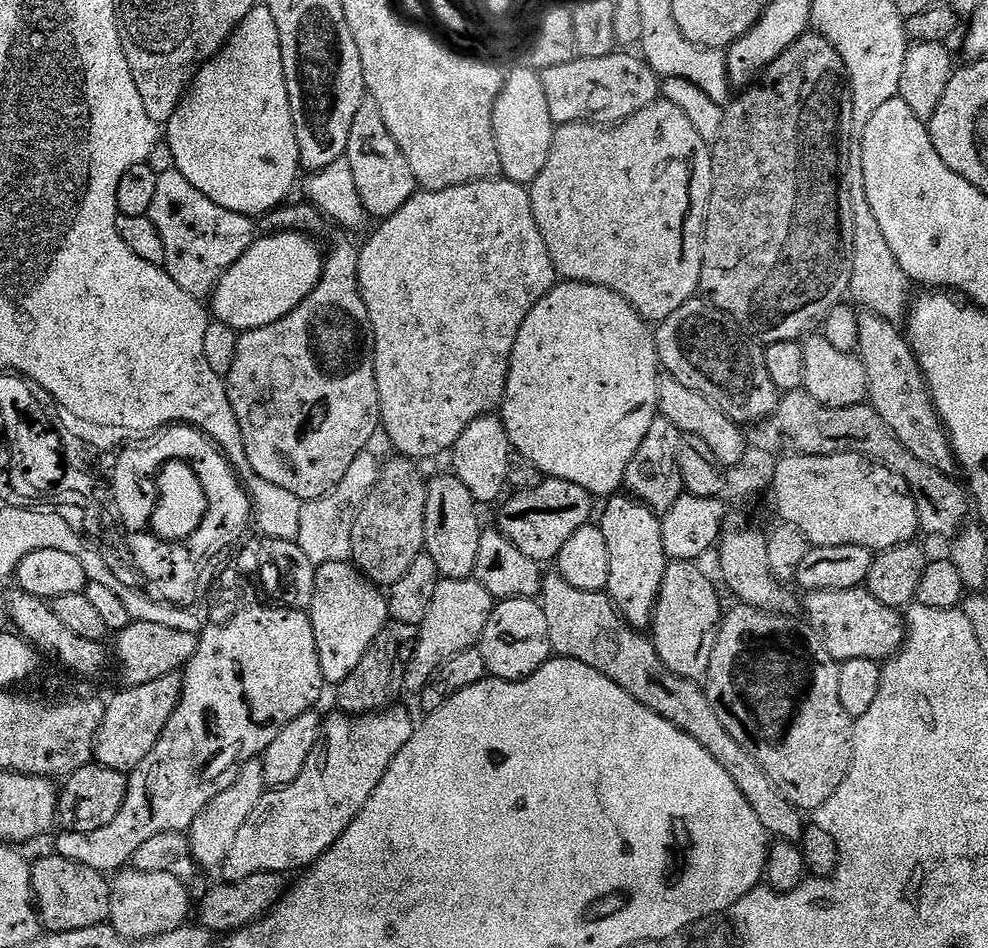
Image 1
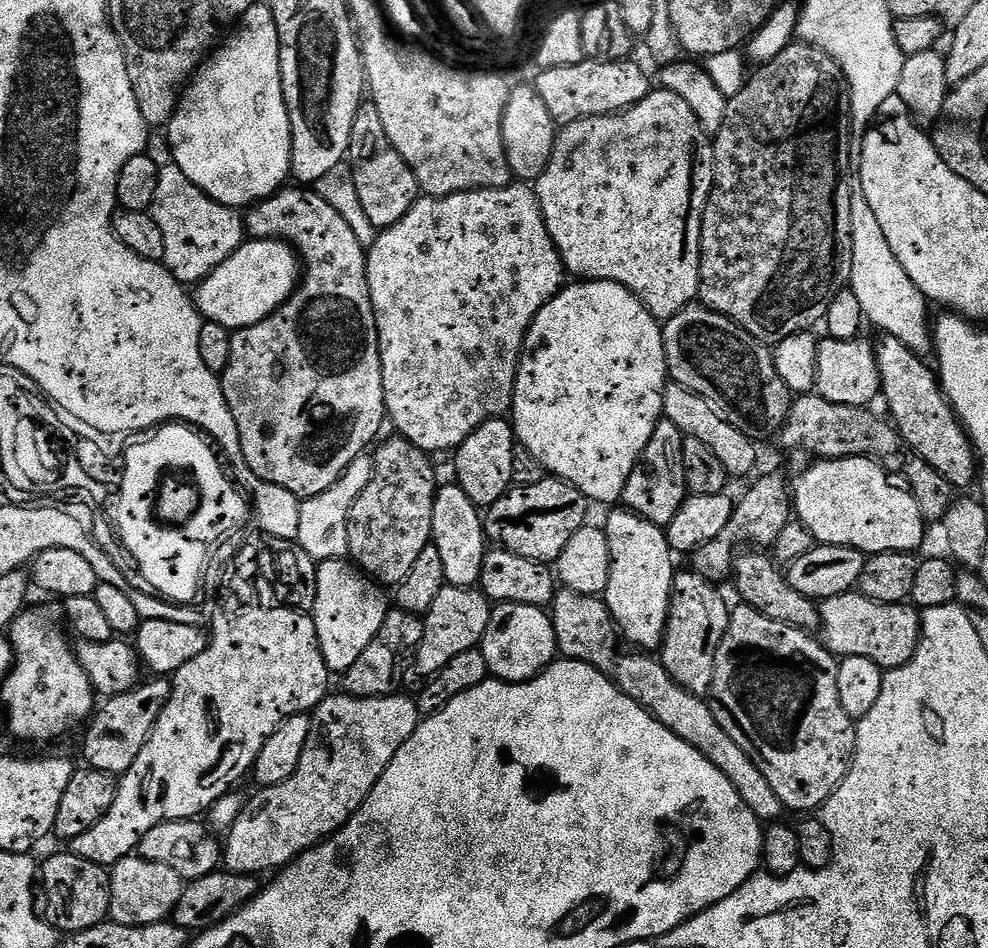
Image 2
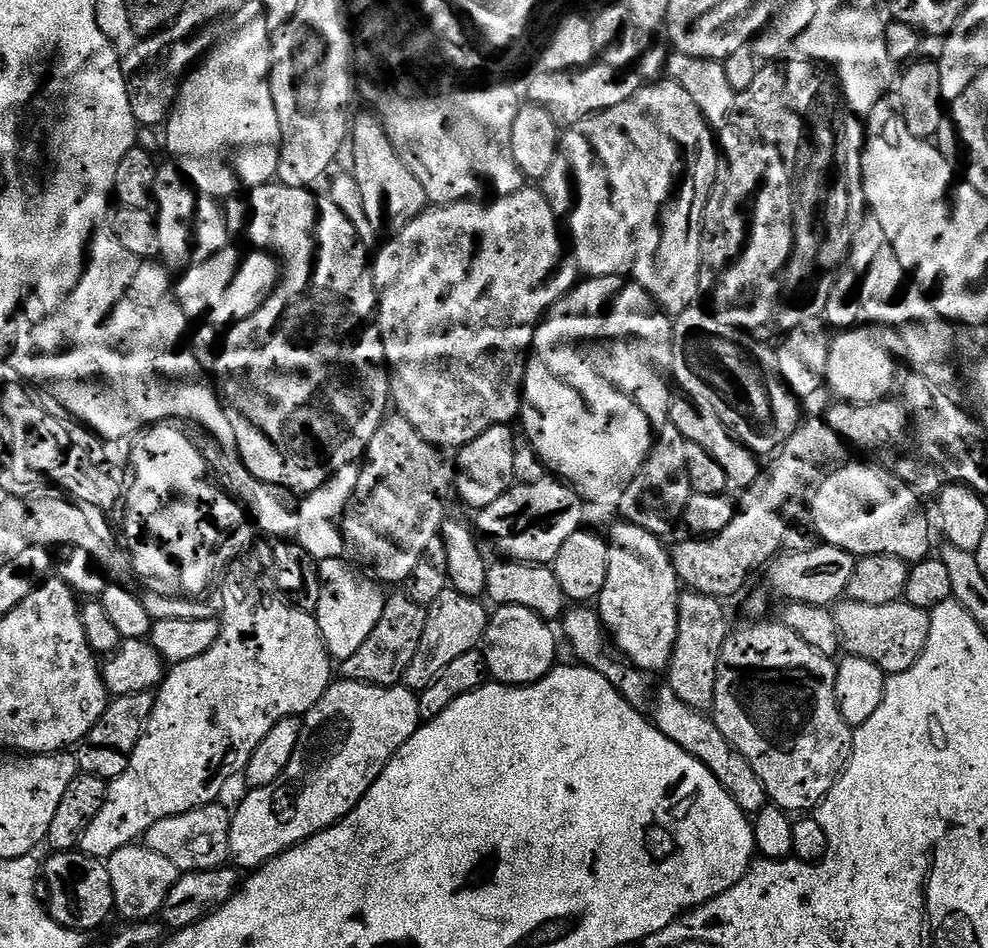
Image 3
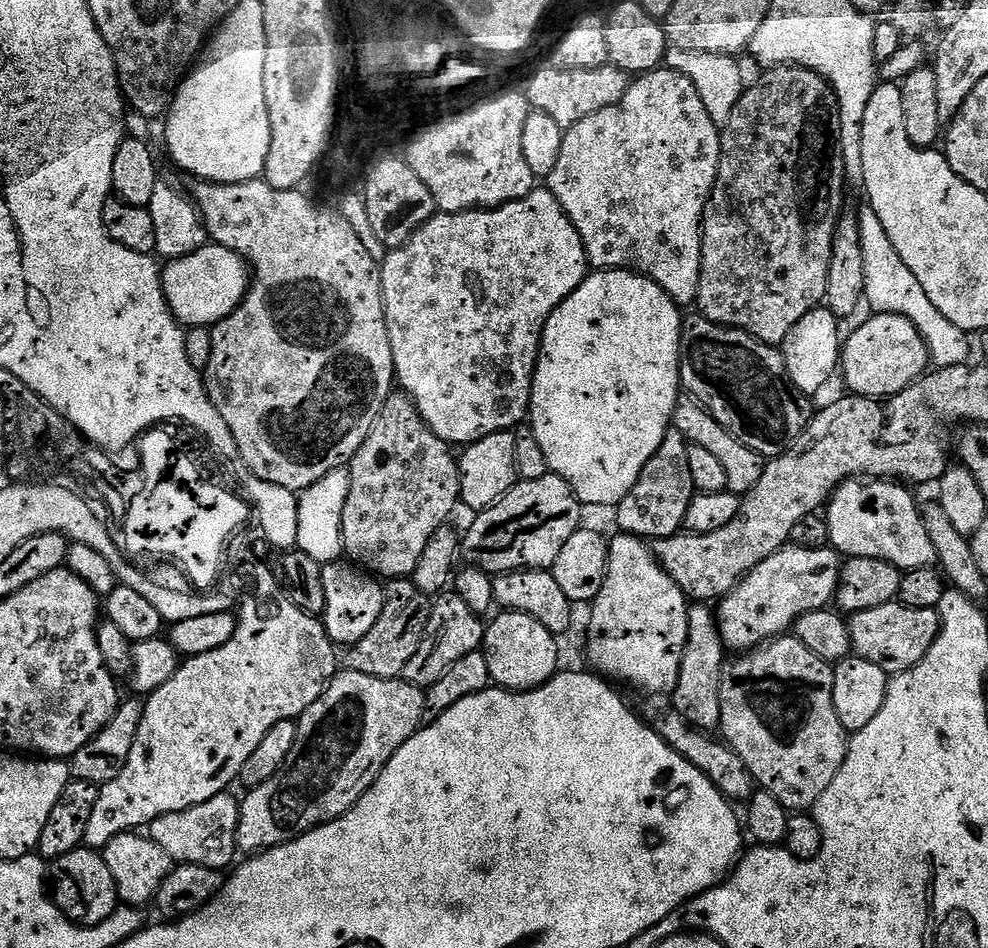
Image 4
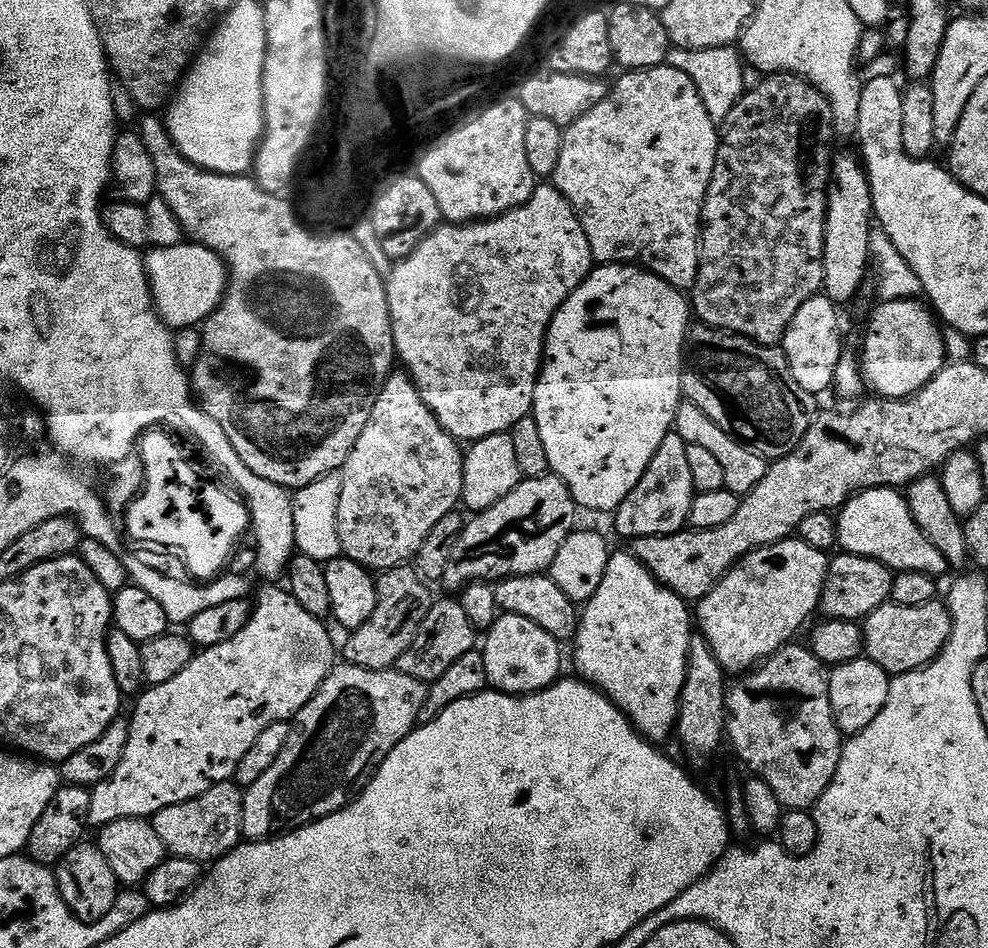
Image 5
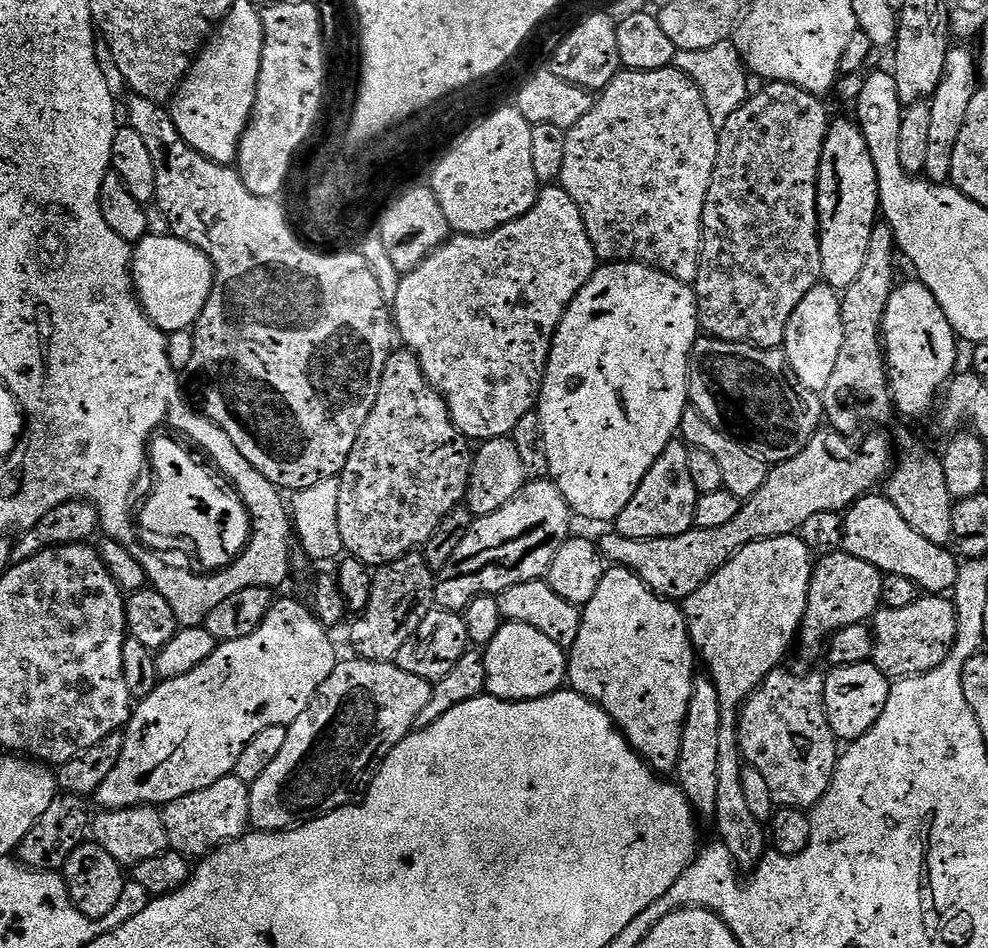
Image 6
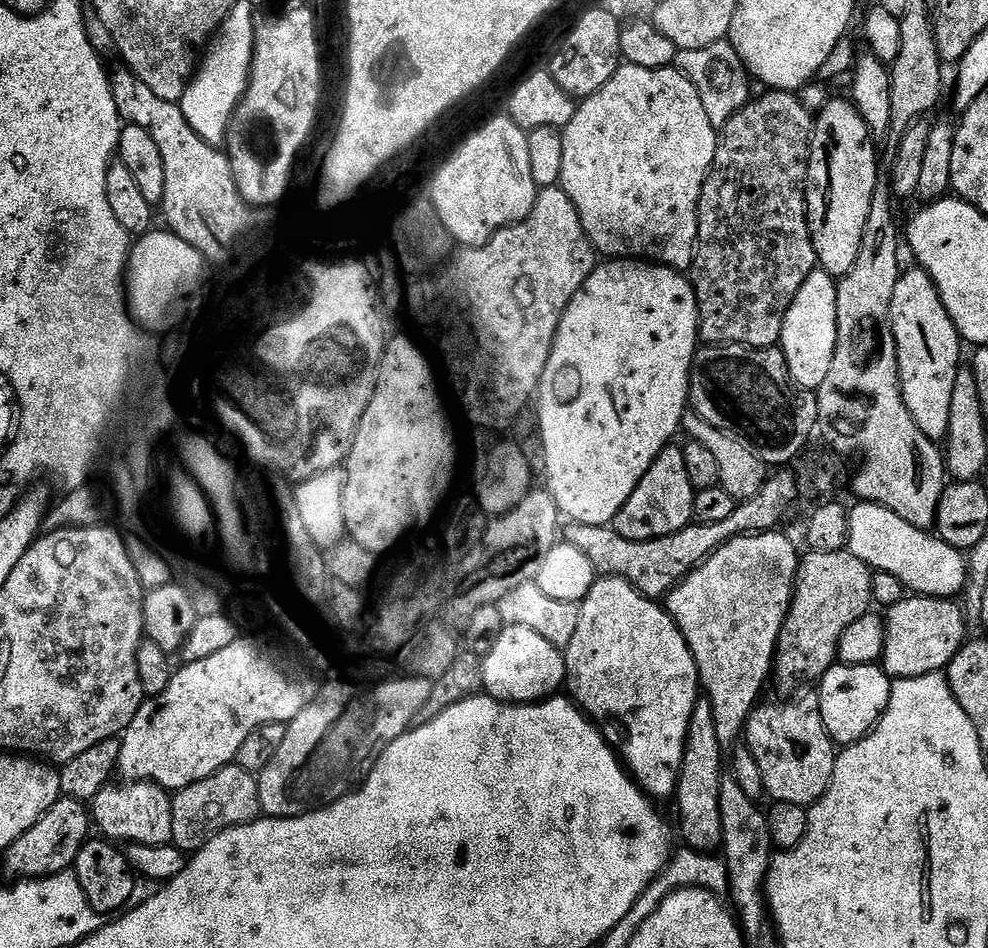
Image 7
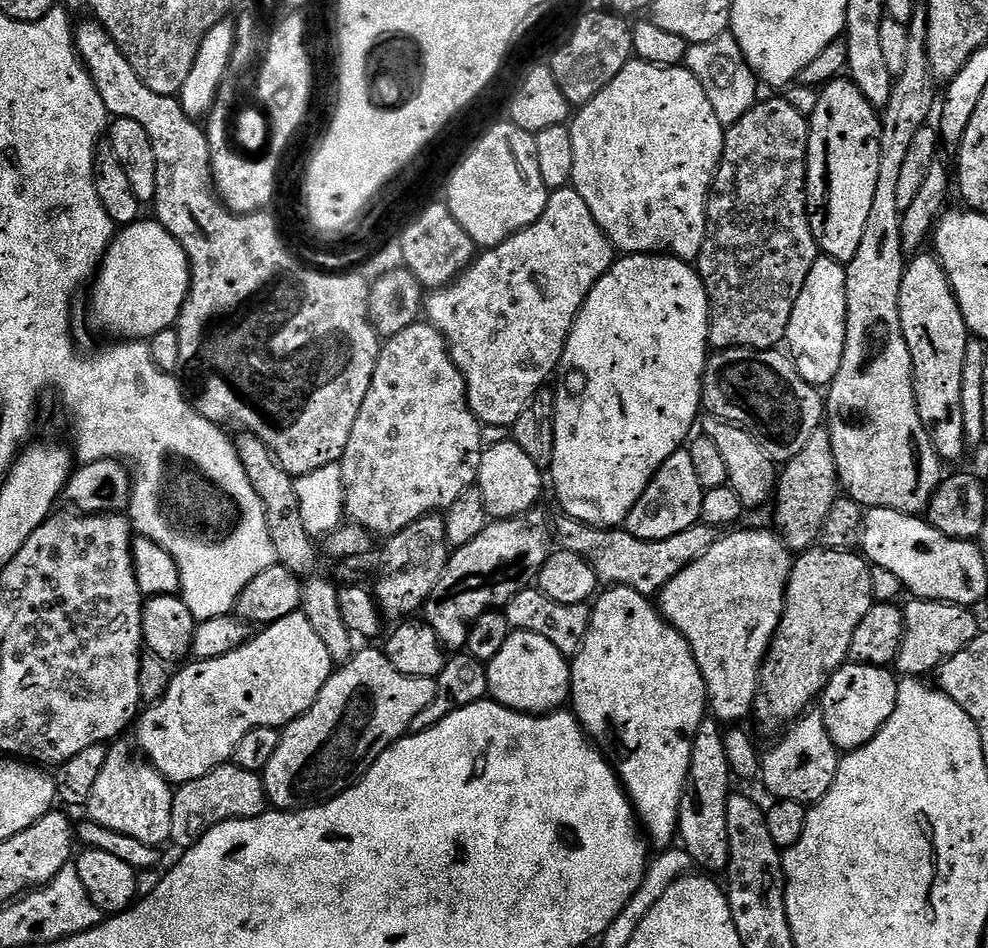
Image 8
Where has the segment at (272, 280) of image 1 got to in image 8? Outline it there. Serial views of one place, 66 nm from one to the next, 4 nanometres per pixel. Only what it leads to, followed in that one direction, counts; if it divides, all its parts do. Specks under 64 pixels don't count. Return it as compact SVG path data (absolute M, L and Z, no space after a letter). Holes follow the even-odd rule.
M141 218L135 220L133 224L125 224L112 237L112 244L104 252L104 261L99 266L99 269L94 277L92 288L92 312L100 319L100 324L104 328L109 328L112 332L117 332L117 337L127 338L132 342L144 342L151 338L154 334L158 334L162 330L173 327L179 321L180 311L188 297L188 288L192 284L192 270L188 263L188 256L182 250L182 246L174 239L170 233L163 228L159 220L155 218Z

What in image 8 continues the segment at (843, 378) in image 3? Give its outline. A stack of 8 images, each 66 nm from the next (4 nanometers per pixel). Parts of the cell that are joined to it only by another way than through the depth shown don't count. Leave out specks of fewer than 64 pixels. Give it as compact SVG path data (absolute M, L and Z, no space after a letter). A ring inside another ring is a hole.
M916 254L907 261L900 287L900 321L910 346L912 377L916 379L918 414L941 461L960 460L966 451L962 424L962 370L970 333L962 318L946 270L935 255Z

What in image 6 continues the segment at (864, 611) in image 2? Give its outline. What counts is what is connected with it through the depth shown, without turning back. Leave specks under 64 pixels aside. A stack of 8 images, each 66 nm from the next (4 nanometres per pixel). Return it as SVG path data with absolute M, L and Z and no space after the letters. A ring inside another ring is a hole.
M924 594L914 606L900 609L881 607L870 621L874 650L871 664L889 681L904 680L907 676L921 676L946 662L956 645L958 614L951 599L944 594Z

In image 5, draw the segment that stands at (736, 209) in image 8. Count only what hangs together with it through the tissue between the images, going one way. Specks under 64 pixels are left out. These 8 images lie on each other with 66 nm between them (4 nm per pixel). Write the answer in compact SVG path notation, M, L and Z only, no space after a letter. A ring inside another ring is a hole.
M793 72L768 74L761 80L764 81L757 88L749 87L745 91L719 129L720 149L716 155L712 181L704 199L704 209L700 215L700 269L696 285L690 289L690 307L701 325L719 328L721 332L733 332L734 335L744 336L756 344L776 346L783 341L790 322L794 322L794 314L802 310L802 306L810 297L821 295L824 286L824 223L828 213L828 187L832 181L832 143L838 140L838 133L830 102L809 80L804 80Z

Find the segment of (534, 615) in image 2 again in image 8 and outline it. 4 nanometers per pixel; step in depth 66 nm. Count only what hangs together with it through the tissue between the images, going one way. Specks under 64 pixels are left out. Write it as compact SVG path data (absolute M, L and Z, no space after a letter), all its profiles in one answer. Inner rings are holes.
M513 630L502 650L498 650L487 665L488 695L497 704L513 708L516 712L547 714L563 709L569 703L572 691L569 657L563 656L554 642L546 642L542 634Z

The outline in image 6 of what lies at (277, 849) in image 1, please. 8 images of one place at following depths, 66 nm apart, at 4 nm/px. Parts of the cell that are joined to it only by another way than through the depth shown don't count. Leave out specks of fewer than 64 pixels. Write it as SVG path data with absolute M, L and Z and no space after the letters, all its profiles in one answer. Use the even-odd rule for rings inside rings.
M351 659L337 663L330 678L316 691L310 706L298 714L293 724L287 725L282 751L270 762L262 778L250 785L250 824L255 831L283 832L353 803L352 795L368 791L384 759L416 728L418 714L430 702L432 684L414 674L406 674L395 662Z

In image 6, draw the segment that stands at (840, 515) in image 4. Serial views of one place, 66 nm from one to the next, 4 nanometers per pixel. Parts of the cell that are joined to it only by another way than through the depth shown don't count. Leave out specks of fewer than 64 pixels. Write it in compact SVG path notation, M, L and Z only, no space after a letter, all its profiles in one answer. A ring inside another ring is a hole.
M869 494L860 497L844 516L844 547L854 558L870 562L885 574L902 574L910 578L928 594L948 594L956 587L956 575L960 573L958 560L948 553L947 547L930 542L918 534L898 514L898 510L888 501L887 495Z

